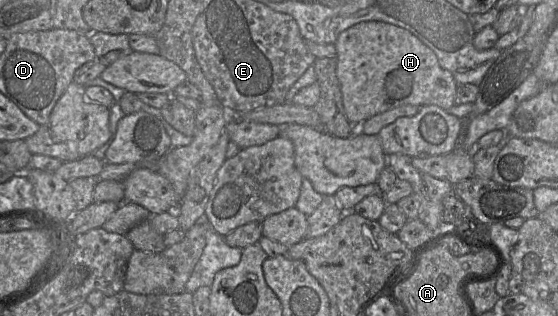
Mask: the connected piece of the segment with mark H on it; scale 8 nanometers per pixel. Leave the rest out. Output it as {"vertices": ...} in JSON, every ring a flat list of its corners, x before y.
{"vertices":[[382,21,361,22,341,32,334,44,344,113,356,128,372,116,402,105,436,105,445,111,454,105,457,83,453,74,442,68,435,53,407,29]]}

